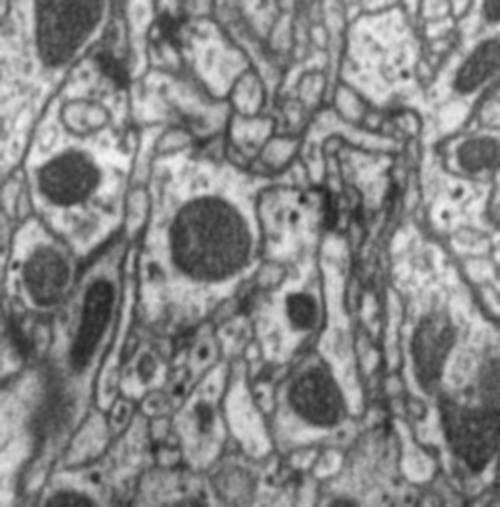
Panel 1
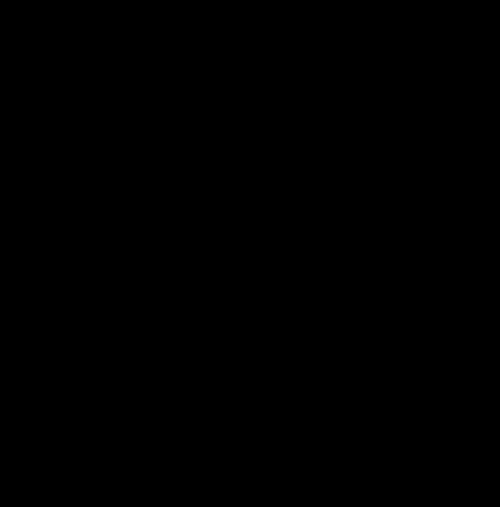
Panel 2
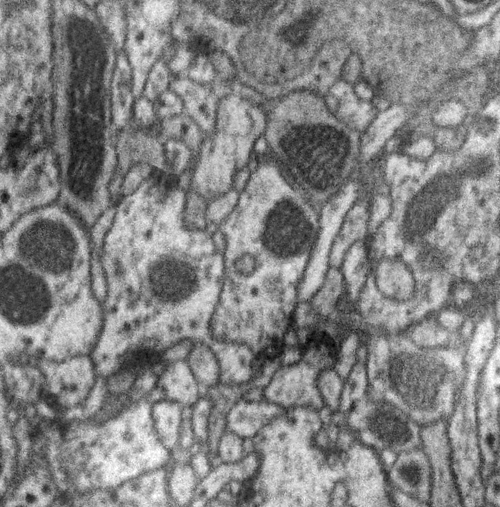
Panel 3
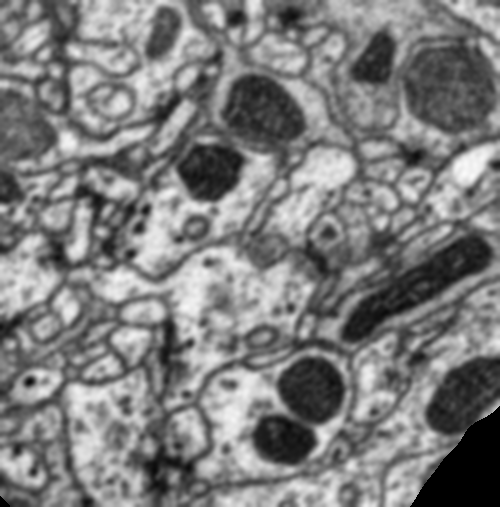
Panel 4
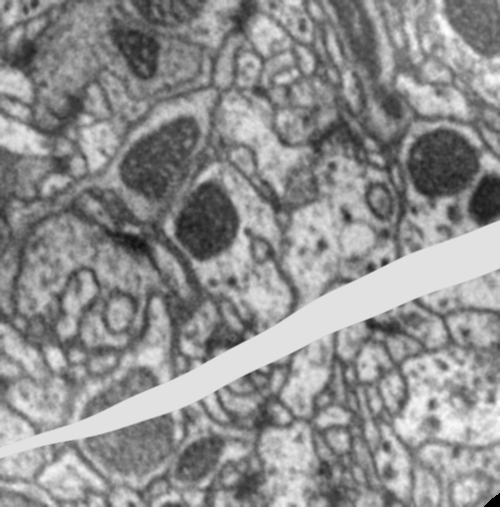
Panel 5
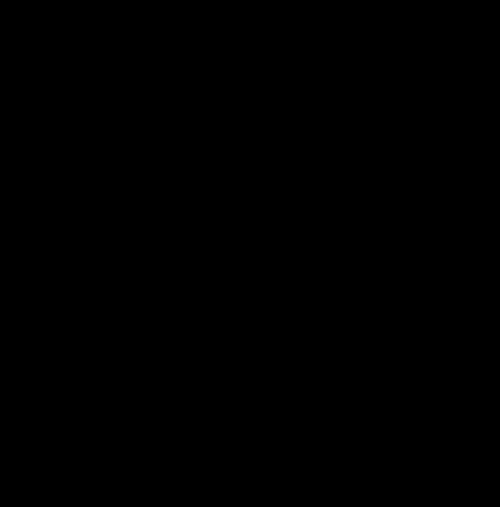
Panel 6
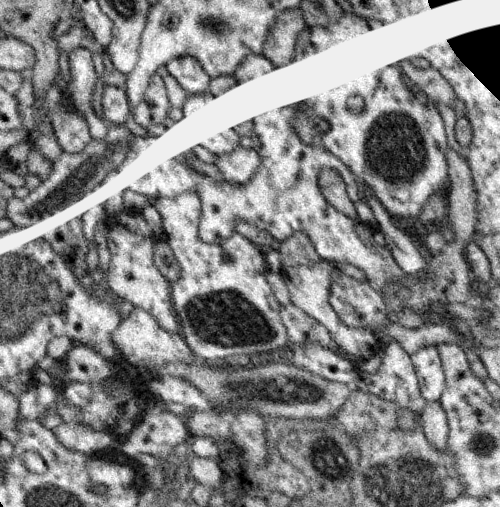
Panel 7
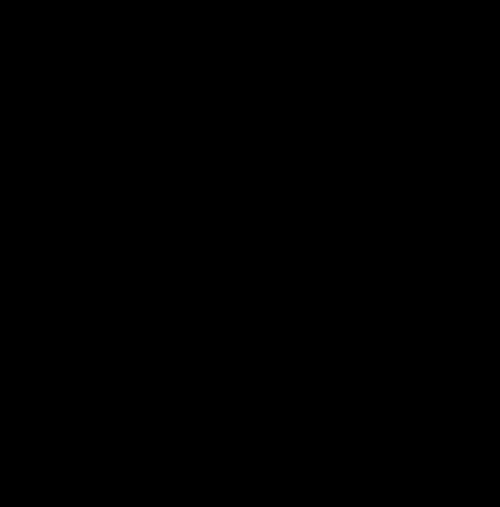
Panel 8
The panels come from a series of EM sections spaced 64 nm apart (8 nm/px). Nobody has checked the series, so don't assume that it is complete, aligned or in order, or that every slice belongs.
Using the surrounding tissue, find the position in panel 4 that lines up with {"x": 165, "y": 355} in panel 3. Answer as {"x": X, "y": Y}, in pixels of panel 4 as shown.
{"x": 159, "y": 339}

